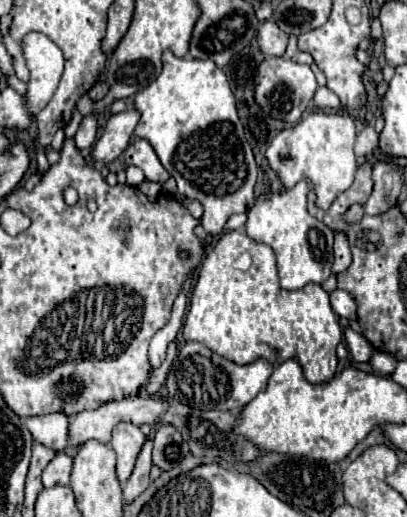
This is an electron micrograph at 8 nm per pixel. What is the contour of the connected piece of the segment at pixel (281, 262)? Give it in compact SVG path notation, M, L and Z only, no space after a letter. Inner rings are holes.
M298 182L292 190L282 186L270 188L270 196L260 196L256 206L248 210L246 234L262 244L268 244L276 252L280 286L284 290L298 290L310 282L322 284L332 274L332 238L334 232L320 220L308 214L306 208L306 182Z

